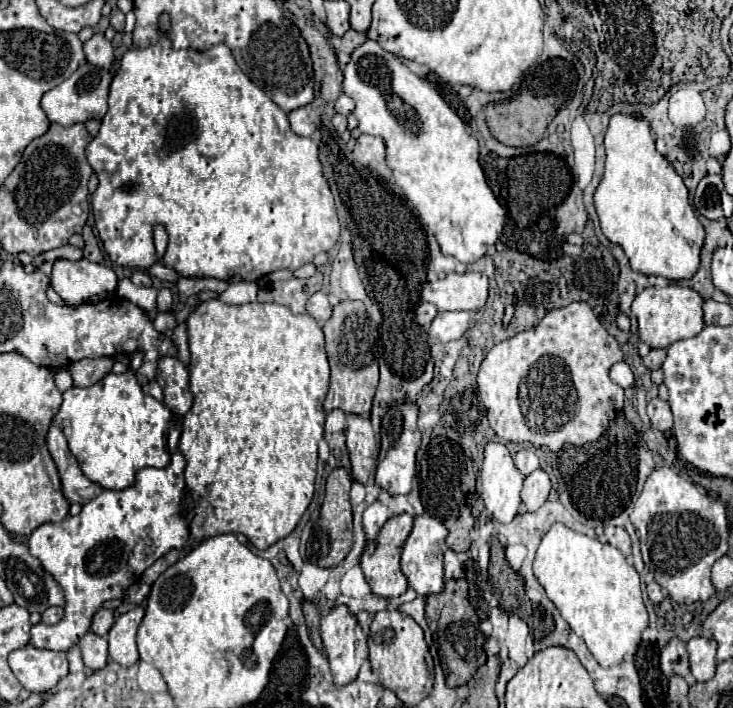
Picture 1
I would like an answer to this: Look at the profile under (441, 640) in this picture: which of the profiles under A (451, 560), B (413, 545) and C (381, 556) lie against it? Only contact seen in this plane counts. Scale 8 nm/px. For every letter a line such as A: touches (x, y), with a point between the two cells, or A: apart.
A: touches (454, 578)
B: touches (438, 592)
C: apart

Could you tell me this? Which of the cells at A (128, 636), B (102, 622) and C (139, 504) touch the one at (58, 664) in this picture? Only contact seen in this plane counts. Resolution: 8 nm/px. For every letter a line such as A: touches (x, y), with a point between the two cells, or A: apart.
A: apart
B: apart
C: touches (46, 648)

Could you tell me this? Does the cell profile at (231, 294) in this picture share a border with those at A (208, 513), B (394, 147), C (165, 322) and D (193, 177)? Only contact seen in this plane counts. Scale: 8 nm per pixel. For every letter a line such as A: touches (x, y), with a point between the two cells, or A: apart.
A: touches (235, 304)
B: apart
C: apart
D: touches (244, 281)

